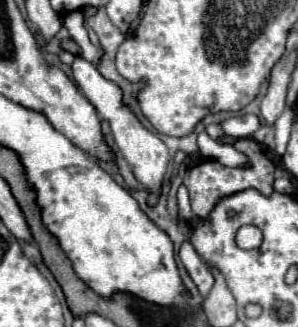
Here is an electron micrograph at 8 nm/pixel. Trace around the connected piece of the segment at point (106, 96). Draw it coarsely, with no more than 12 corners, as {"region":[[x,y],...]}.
{"region":[[82,57],[74,81],[110,123],[118,151],[154,205],[168,147],[122,101],[122,89]]}

